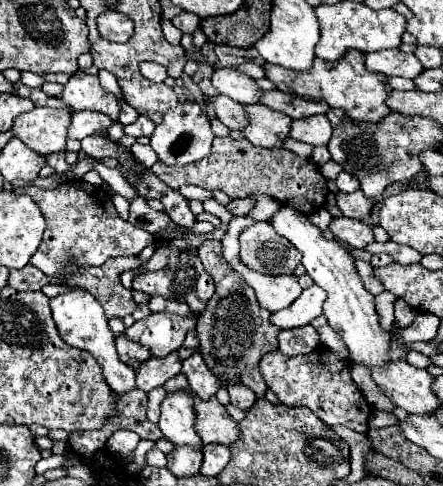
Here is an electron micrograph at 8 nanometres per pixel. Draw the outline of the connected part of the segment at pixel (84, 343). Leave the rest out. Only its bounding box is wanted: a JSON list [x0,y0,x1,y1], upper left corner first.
[50,291,136,393]

